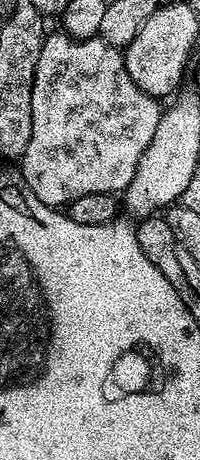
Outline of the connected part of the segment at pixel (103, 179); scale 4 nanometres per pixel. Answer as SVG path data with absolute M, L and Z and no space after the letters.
M64 31L50 32L41 44L39 63L35 67L35 75L33 76L33 86L31 87L31 139L27 143L25 153L19 159L21 178L27 183L27 187L31 187L33 194L44 205L54 207L66 207L73 200L79 199L80 196L94 194L95 192L114 195L124 194L126 187L131 183L131 179L135 179L135 171L139 167L139 159L143 159L143 151L147 151L151 139L155 139L155 127L159 127L162 112L162 102L158 98L149 95L147 91L143 91L135 83L135 79L131 79L131 75L125 66L124 52L118 46L107 43L99 35L78 39L70 37Z

